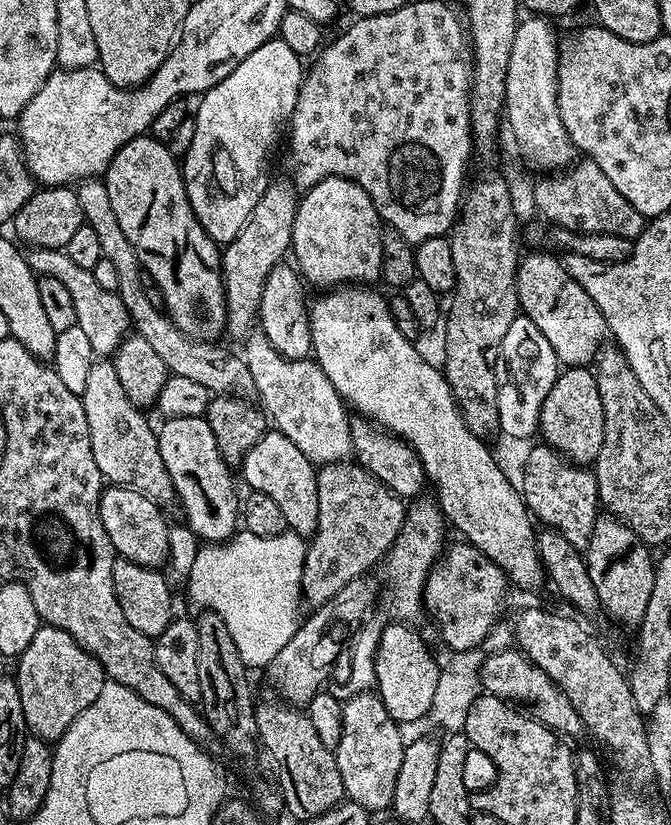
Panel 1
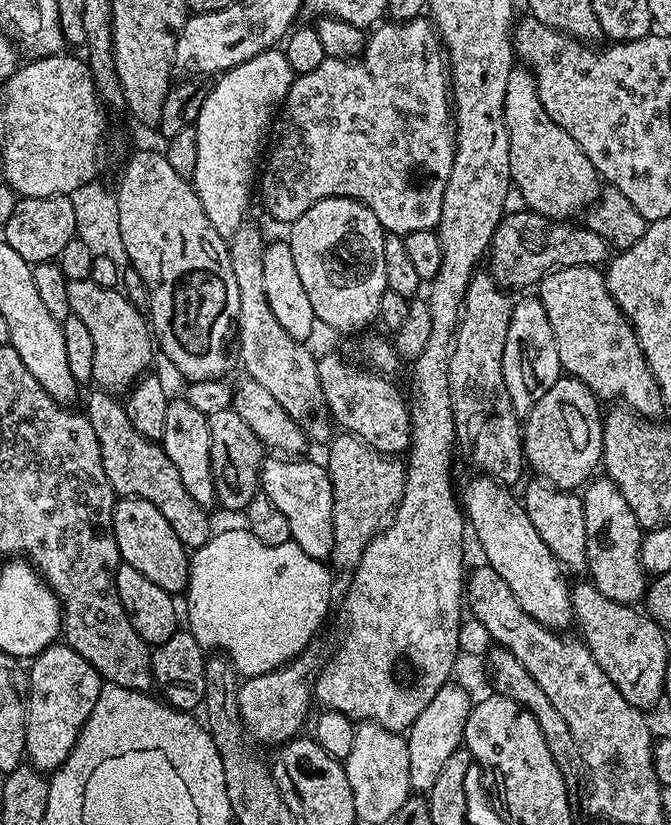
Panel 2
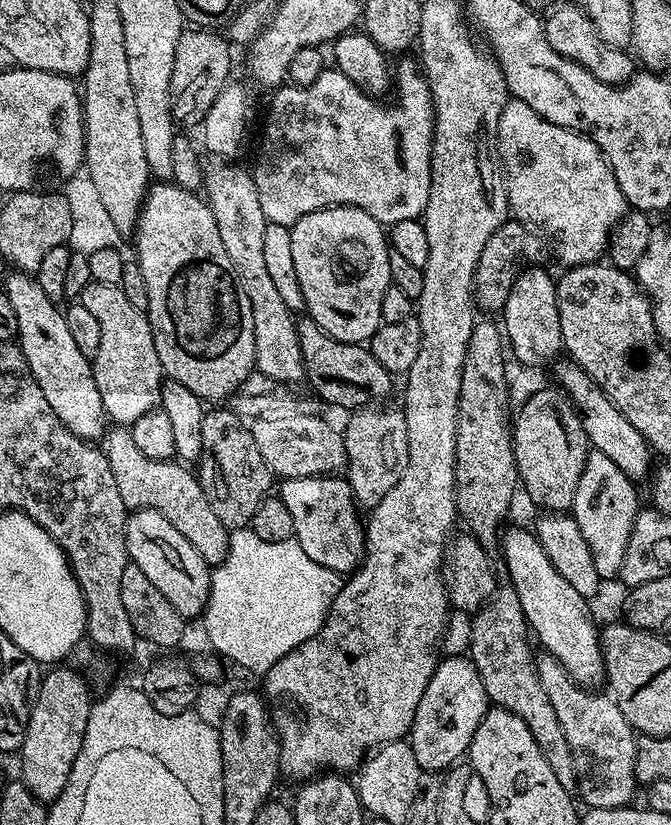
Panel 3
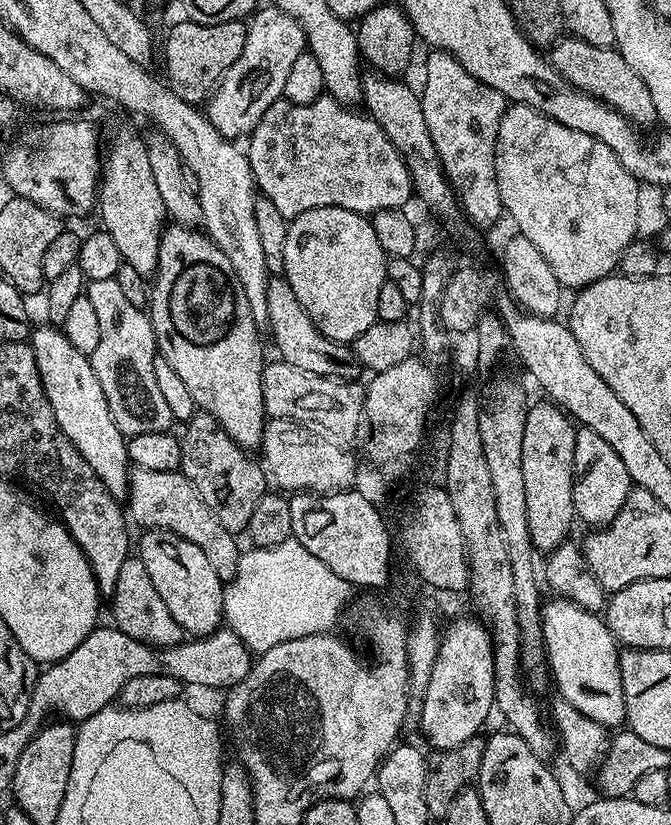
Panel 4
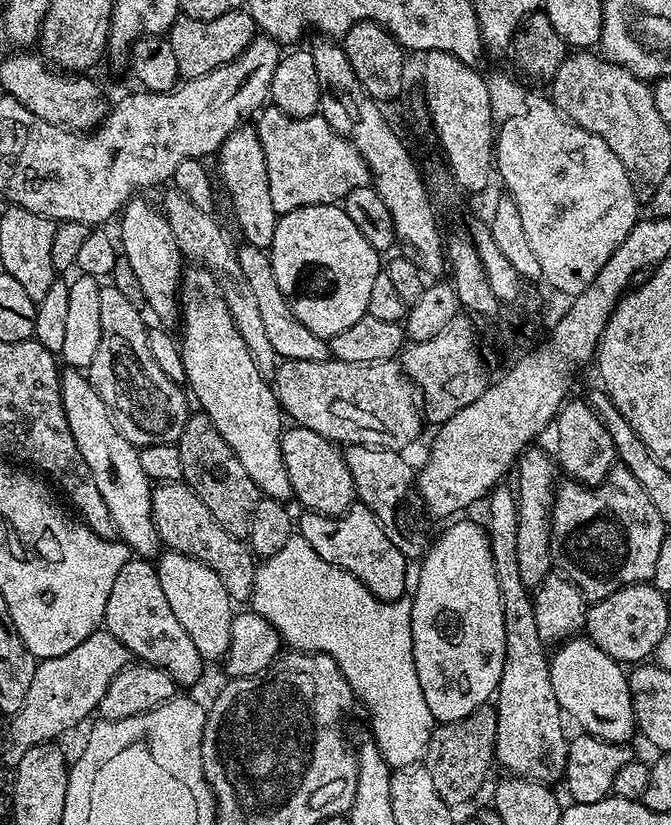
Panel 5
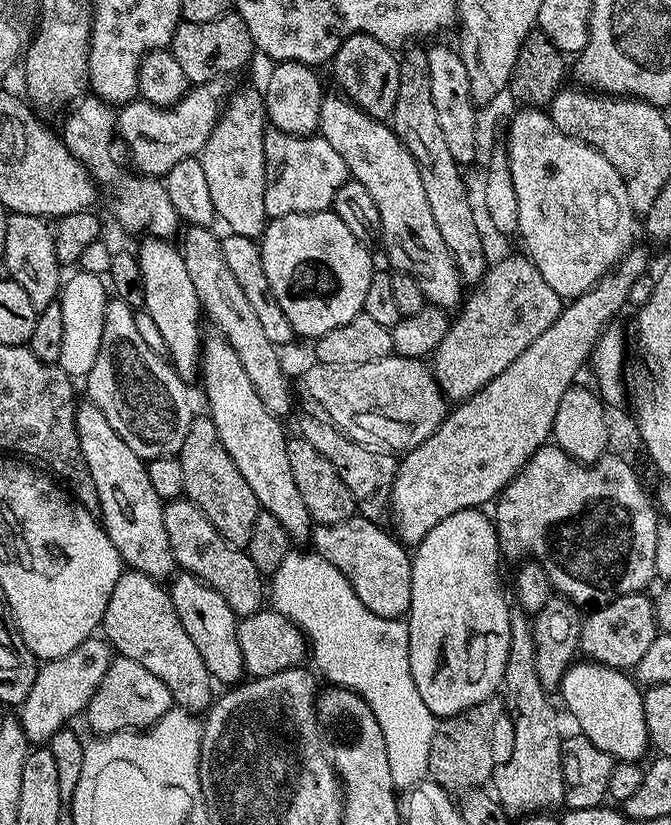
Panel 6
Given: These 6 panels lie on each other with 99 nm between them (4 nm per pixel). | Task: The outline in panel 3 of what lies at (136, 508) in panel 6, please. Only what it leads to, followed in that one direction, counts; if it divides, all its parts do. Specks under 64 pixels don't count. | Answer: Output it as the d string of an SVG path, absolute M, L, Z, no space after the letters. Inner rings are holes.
M15 270L9 273L2 284L2 290L8 295L10 310L14 310L14 314L18 316L18 343L26 358L26 366L30 366L30 374L34 374L34 382L38 382L46 402L50 402L50 410L58 414L66 430L70 430L83 440L99 441L106 431L106 417L102 406L102 394L98 394L98 386L92 377L90 357L82 354L82 350L78 350L74 337L70 335L70 326L66 326L64 312L56 309L59 308L57 301L46 298L46 294L42 294L42 286L38 286L35 275Z

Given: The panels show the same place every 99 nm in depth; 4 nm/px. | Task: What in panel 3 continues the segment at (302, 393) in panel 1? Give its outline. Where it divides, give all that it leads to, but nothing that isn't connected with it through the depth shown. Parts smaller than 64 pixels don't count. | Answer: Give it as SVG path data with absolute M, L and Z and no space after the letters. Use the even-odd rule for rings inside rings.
M232 162L216 163L212 169L209 167L205 171L202 192L208 209L214 214L214 222L218 222L218 234L222 237L226 258L230 258L230 266L234 266L236 285L242 294L246 294L246 298L250 298L250 314L254 318L255 371L280 380L283 384L295 385L295 380L305 379L302 350L298 346L293 309L282 302L266 270L262 241L269 223L258 203L254 178L247 167L235 168Z

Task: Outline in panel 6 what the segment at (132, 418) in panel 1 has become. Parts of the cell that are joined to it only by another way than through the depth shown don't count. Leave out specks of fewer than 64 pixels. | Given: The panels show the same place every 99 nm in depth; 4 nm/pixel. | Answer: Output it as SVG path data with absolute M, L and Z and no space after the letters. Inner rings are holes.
M187 498L172 502L165 507L164 521L170 538L170 550L176 560L176 568L196 577L206 588L211 588L220 599L230 606L238 618L247 618L261 611L264 600L262 574L250 562L247 551L227 544L206 517L201 516L196 505Z

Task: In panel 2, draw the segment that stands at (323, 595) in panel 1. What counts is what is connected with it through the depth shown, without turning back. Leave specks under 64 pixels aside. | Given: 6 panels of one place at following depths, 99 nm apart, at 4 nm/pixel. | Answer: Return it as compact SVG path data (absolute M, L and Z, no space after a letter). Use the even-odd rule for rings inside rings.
M345 431L333 435L327 448L326 467L334 494L334 542L330 564L333 569L355 570L366 546L399 506L406 468L399 459L375 452L366 442Z

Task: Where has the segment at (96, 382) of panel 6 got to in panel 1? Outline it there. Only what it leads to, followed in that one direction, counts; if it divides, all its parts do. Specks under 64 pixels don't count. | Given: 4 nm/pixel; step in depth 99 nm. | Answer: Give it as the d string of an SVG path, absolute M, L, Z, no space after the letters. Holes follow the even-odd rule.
M32 248L27 253L28 264L32 267L37 277L49 276L58 278L62 286L66 286L74 301L74 314L76 315L76 327L86 333L90 346L96 351L97 357L108 358L115 353L116 348L123 342L130 332L128 311L117 292L102 290L94 279L92 270L82 270L82 266L74 266L74 261L58 248Z

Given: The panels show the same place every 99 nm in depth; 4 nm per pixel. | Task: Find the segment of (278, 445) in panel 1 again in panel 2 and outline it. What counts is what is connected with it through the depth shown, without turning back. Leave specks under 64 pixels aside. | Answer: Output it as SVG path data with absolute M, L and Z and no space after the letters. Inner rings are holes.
M288 458L284 460L265 459L260 465L260 491L286 514L286 522L290 522L291 541L305 551L310 558L321 562L327 561L332 555L332 543L334 542L334 494L332 493L332 483L328 477L328 469L323 463L315 464L312 460L296 460L300 458Z

